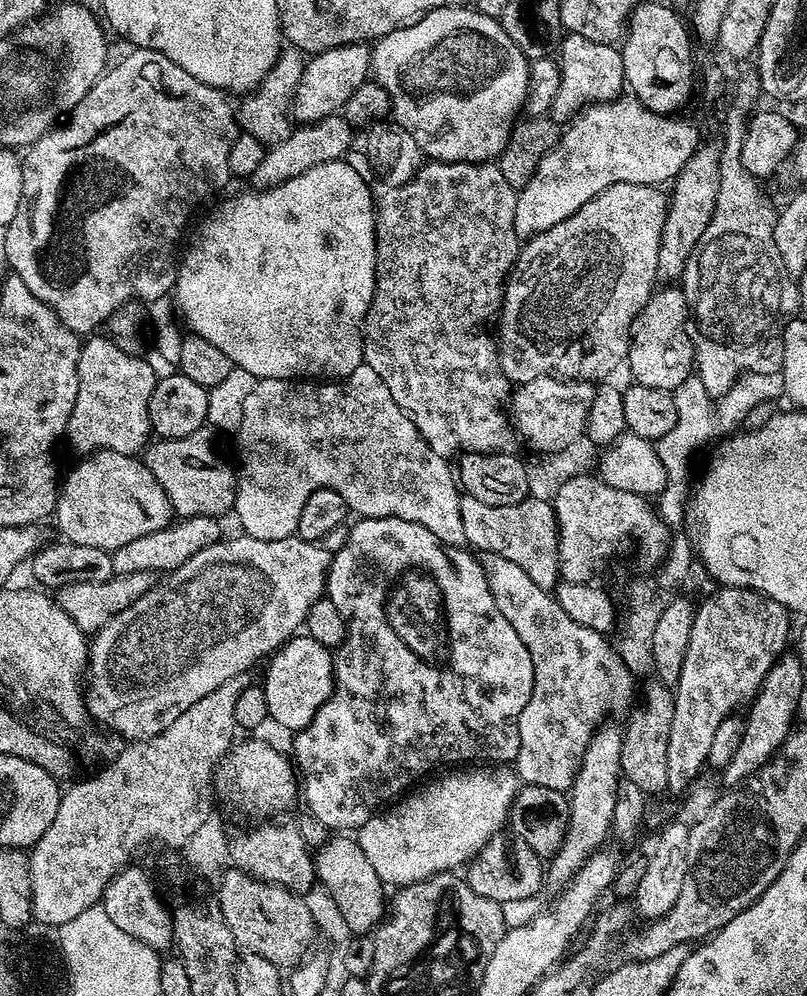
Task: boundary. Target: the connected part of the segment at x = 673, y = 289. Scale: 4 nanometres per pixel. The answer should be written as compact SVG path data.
M660 286L653 291L646 306L632 323L632 335L628 341L628 358L626 368L632 371L631 379L635 383L654 390L673 393L682 382L686 382L694 372L694 353L692 340L688 336L688 303L684 297L684 289L680 286Z

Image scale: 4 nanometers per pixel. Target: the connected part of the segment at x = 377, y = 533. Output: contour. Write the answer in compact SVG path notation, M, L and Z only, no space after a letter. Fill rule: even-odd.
M366 516L355 522L356 525L353 523L349 527L342 550L334 553L328 571L326 596L347 618L347 636L334 652L332 697L320 707L318 714L314 714L306 727L295 733L293 740L296 741L292 744L291 752L295 767L302 777L302 804L304 800L304 808L328 830L360 829L370 817L376 815L381 806L411 789L419 776L427 777L427 772L439 764L460 766L465 762L491 762L496 766L504 766L515 761L520 745L518 718L522 710L526 710L526 702L530 702L530 694L534 690L534 662L530 658L530 650L526 650L526 642L518 638L518 630L514 630L514 626L506 622L502 610L498 610L498 602L494 602L494 594L490 594L483 563L471 551L463 552L463 547L443 544L434 538L434 534L430 534L430 530L426 530L426 526L418 526L418 522L406 522L406 518Z

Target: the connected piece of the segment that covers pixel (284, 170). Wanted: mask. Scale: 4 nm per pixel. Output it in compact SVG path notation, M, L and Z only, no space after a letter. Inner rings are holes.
M340 114L327 116L313 124L301 124L293 127L290 138L271 145L265 151L258 168L250 177L251 183L256 183L253 185L260 190L272 188L275 184L286 182L298 174L306 174L306 170L310 170L310 166L318 166L322 162L347 157L349 155L348 147L352 144L352 135L354 135L352 125Z

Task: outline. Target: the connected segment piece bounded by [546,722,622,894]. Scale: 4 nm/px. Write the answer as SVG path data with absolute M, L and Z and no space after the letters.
M609 722L601 723L586 746L586 754L582 758L580 768L567 793L568 828L560 843L560 849L546 864L546 888L552 894L563 892L564 888L582 870L587 860L601 849L604 838L610 834L612 819L615 816L615 806L618 791L621 789L622 773L620 770L620 738L621 729Z

